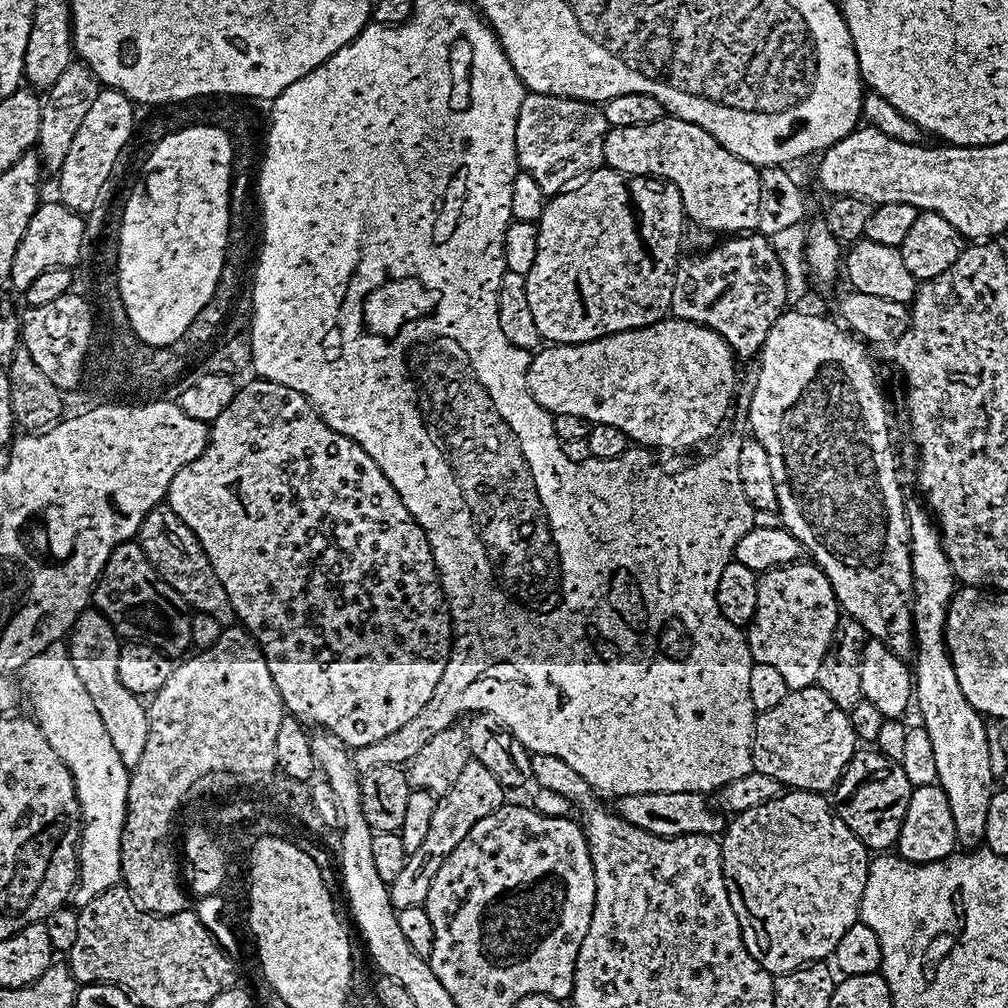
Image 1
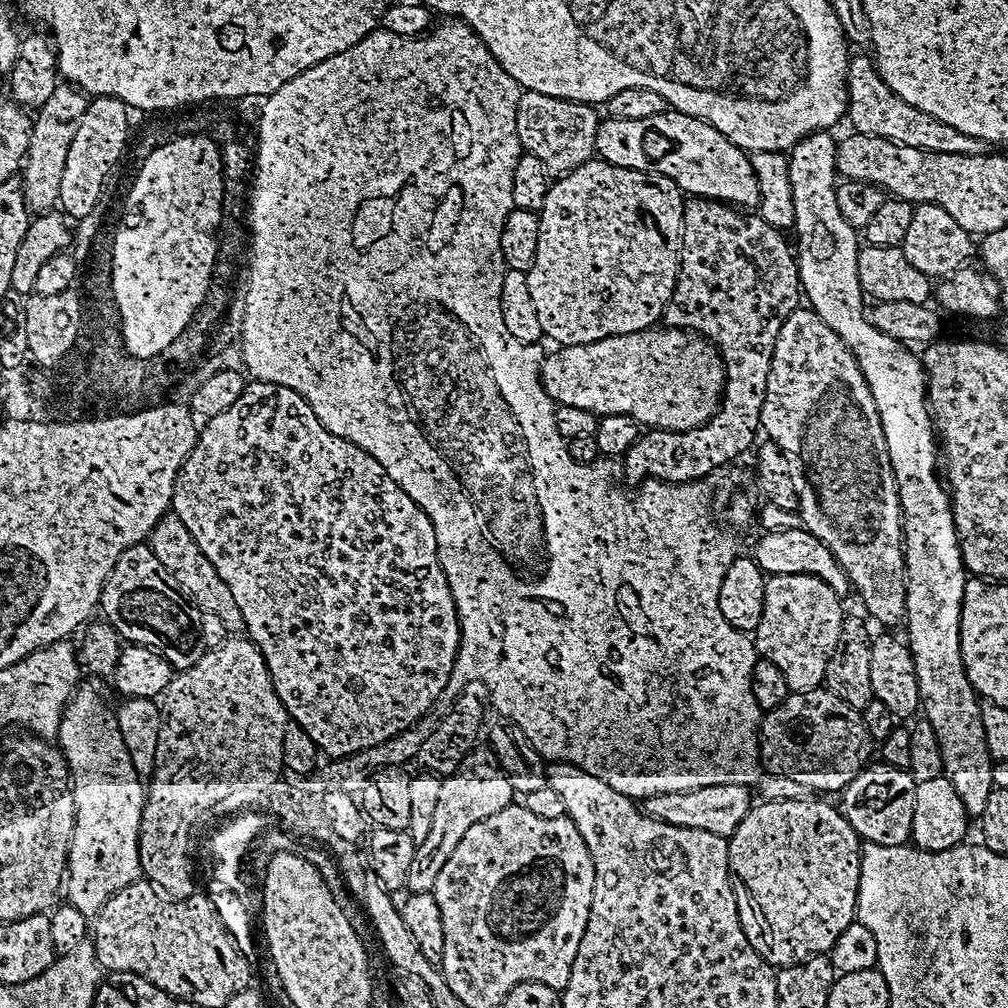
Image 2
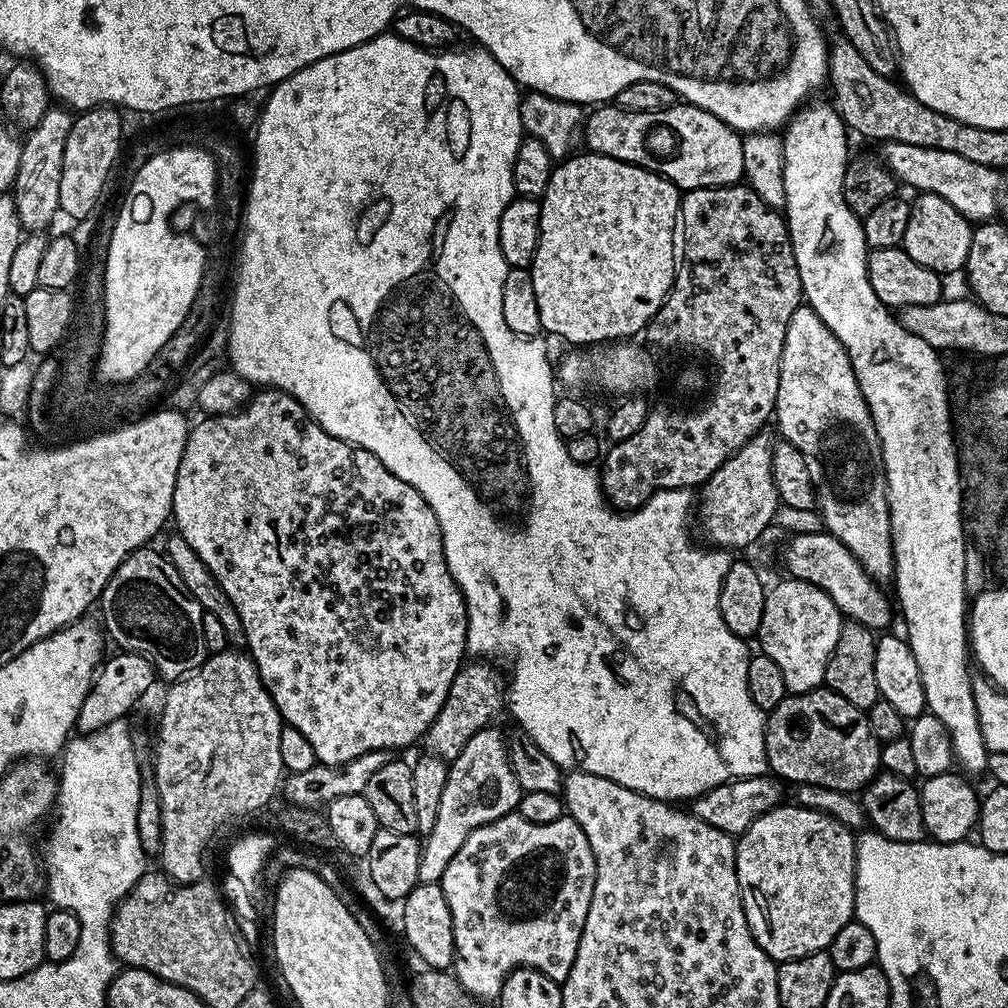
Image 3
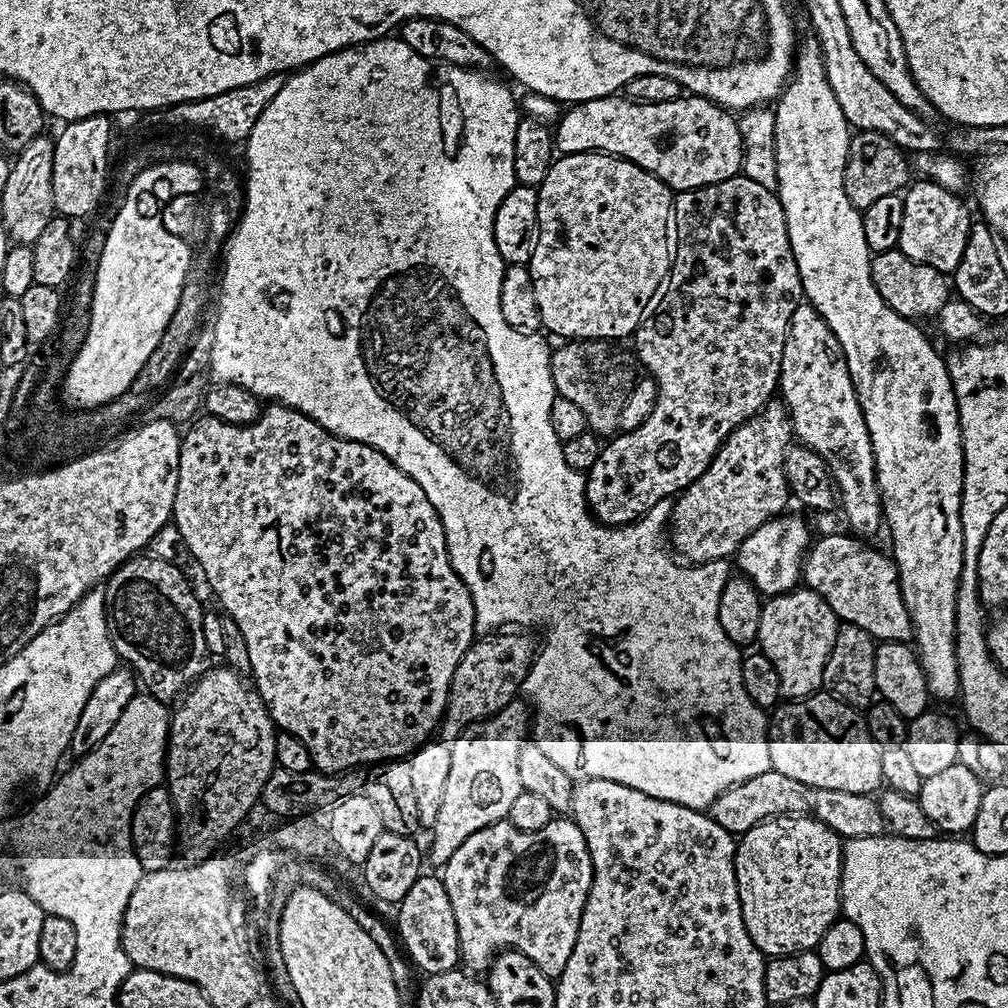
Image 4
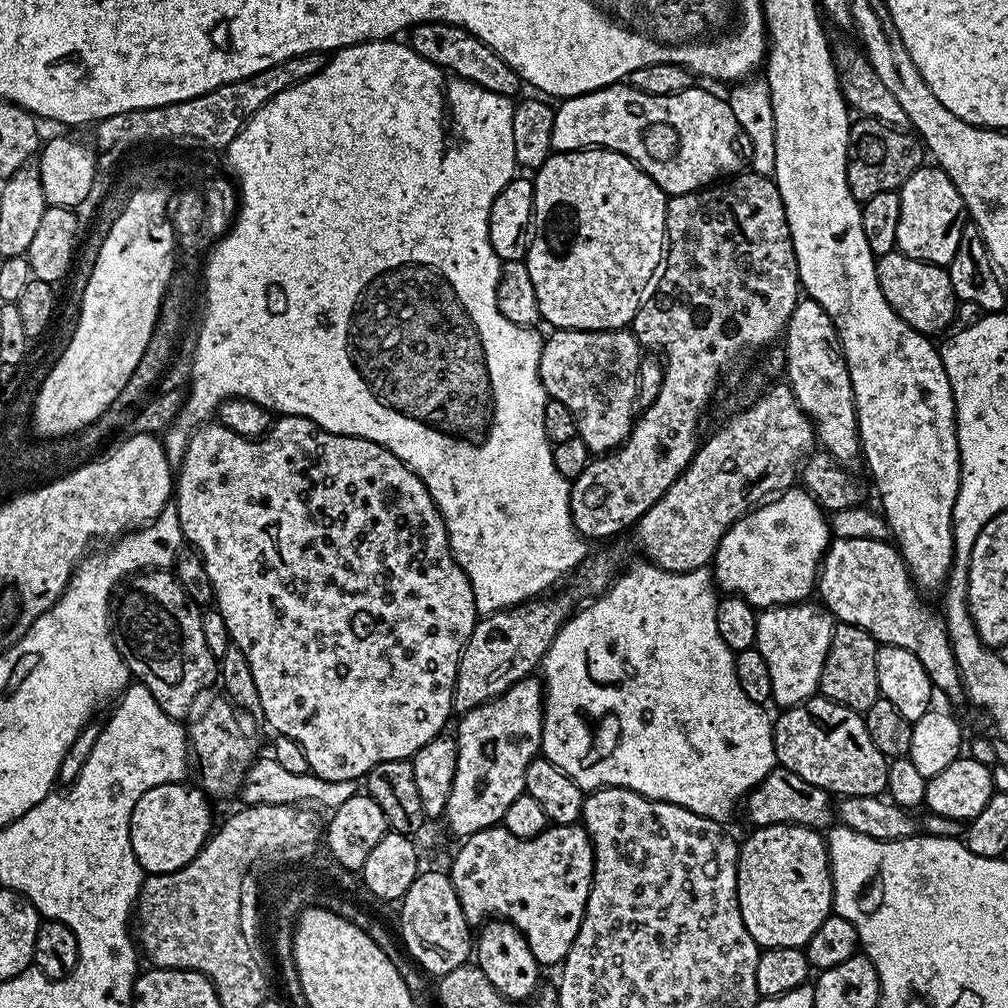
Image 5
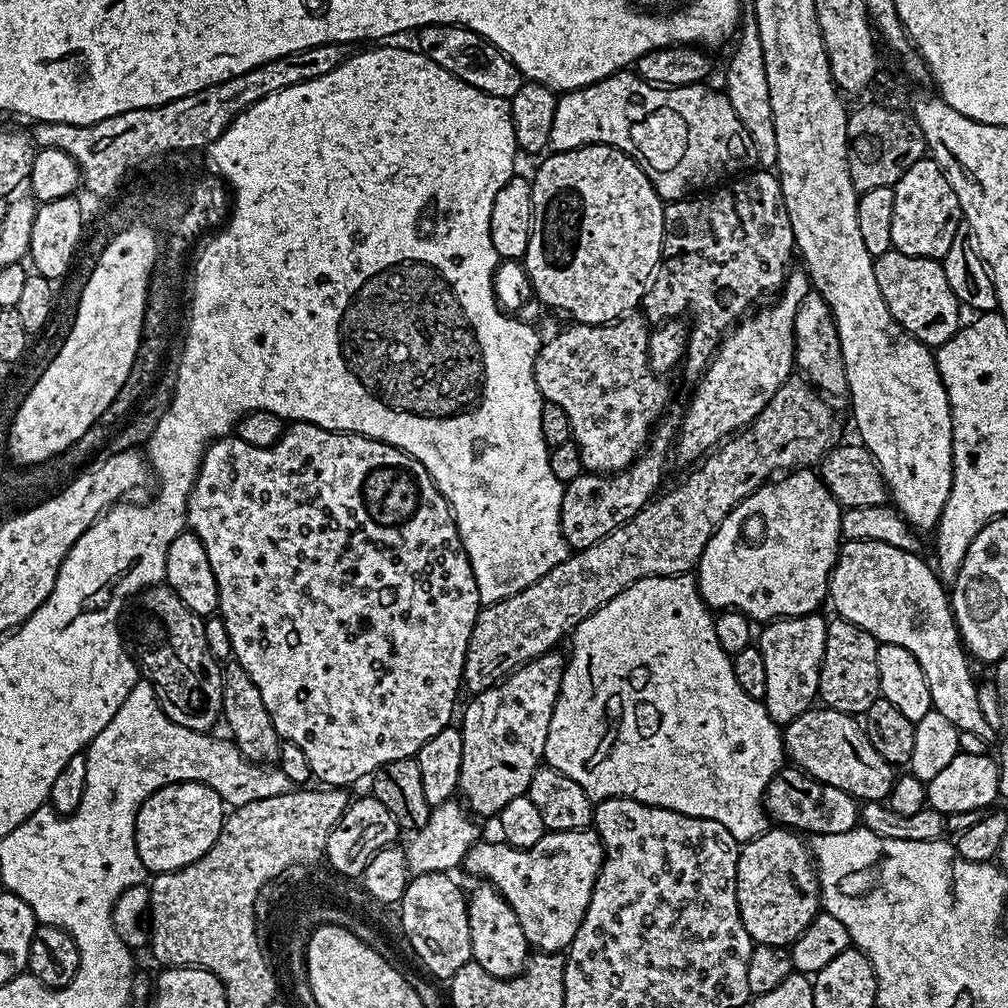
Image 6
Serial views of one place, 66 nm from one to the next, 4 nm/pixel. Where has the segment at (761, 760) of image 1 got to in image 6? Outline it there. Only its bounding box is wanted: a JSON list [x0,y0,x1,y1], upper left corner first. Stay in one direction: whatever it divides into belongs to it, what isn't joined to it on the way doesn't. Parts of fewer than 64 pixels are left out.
[782,706,897,802]

